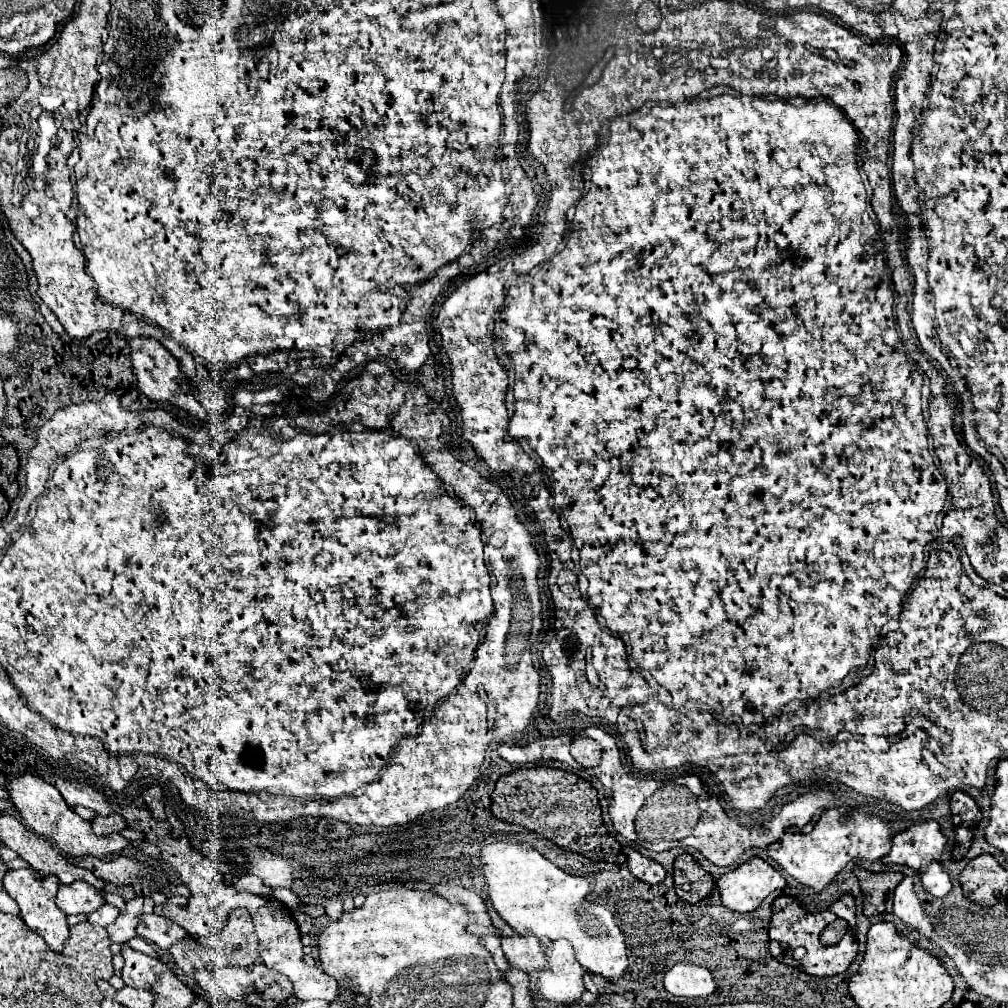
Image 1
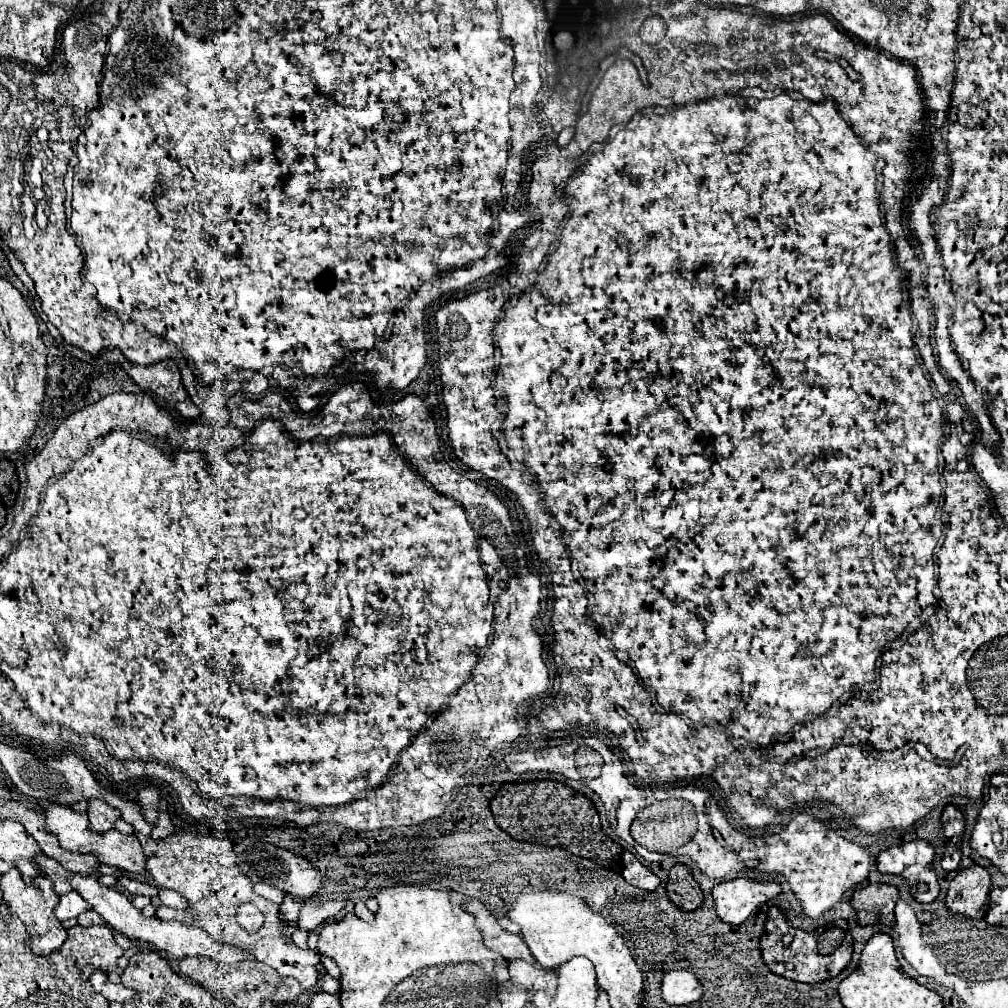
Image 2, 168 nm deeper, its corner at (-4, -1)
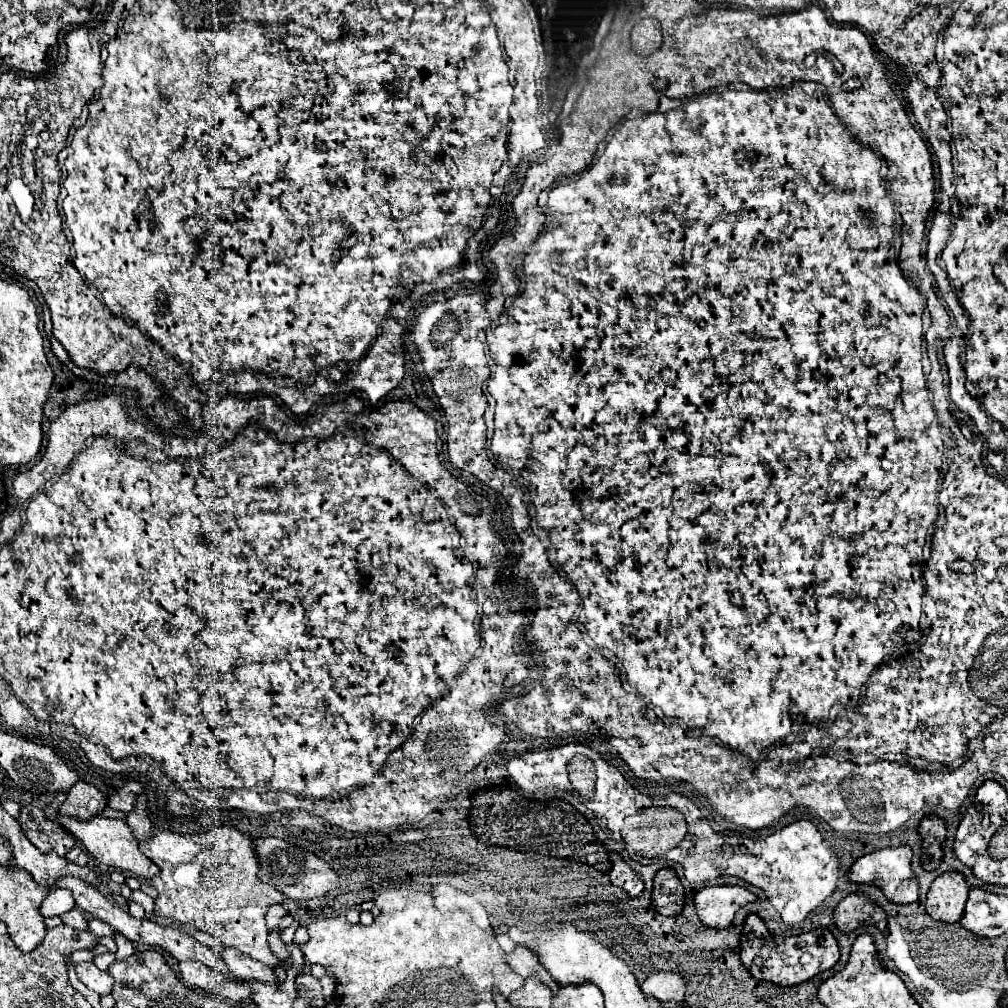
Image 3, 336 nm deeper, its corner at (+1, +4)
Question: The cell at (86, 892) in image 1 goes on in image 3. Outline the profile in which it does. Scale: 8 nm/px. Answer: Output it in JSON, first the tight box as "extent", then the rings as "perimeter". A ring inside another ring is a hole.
{"extent":[40,888,76,918],"perimeter":[[[54,888],[50,890],[48,898],[44,898],[40,912],[48,918],[48,916],[62,916],[66,910],[72,910],[76,906],[74,896],[68,888]]]}

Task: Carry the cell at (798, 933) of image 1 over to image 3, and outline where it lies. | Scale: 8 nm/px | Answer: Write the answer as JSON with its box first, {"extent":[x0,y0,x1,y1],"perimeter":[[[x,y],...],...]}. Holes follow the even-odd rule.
{"extent":[740,914,840,986],"perimeter":[[[750,914],[744,922],[744,930],[740,936],[740,960],[752,972],[752,976],[760,980],[768,980],[778,986],[796,986],[818,976],[820,972],[830,970],[838,962],[838,958],[840,948],[836,940],[822,940],[822,948],[812,948],[812,956],[808,956],[800,946],[784,948],[784,940],[776,938],[756,914]]]}

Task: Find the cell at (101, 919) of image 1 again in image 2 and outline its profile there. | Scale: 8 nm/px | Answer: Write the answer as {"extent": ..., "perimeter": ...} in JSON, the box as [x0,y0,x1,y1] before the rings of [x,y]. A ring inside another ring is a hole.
{"extent":[77,909,105,927],"perimeter":[[[91,909],[91,911],[83,913],[83,915],[79,915],[79,917],[77,917],[77,923],[79,923],[81,927],[93,927],[93,925],[105,925],[105,919]]]}

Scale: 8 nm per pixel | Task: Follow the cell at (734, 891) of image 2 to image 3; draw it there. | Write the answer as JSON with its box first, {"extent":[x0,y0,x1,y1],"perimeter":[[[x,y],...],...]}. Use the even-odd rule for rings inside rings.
{"extent":[694,886,756,928],"perimeter":[[[706,886],[696,892],[694,906],[702,924],[710,928],[728,928],[734,914],[754,900],[756,894],[744,886]]]}

